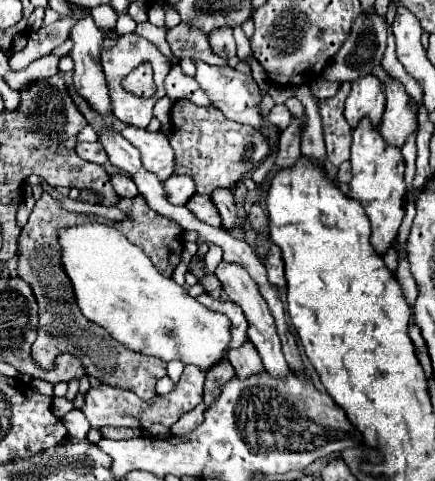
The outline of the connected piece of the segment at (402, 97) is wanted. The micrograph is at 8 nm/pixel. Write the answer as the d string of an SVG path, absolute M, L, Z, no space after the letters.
M389 77L389 81L381 81L381 89L387 103L379 131L383 135L383 141L401 149L411 133L417 131L417 113L409 105L409 93L397 79Z

